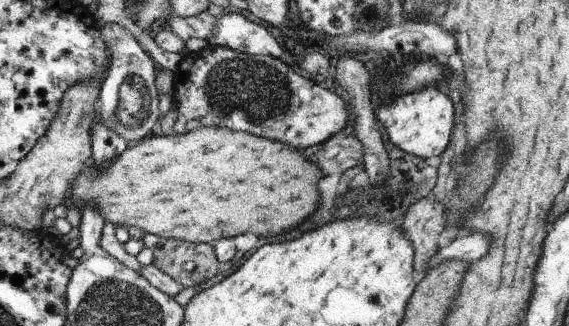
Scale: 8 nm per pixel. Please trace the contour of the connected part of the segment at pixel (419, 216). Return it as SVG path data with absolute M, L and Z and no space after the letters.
M432 196L420 199L416 203L412 203L410 207L406 210L403 216L403 221L401 223L402 235L410 241L412 245L412 269L416 278L424 275L426 270L426 265L428 261L436 255L438 235L444 229L444 219L442 218L442 213L445 211L445 206L442 202L434 201Z

